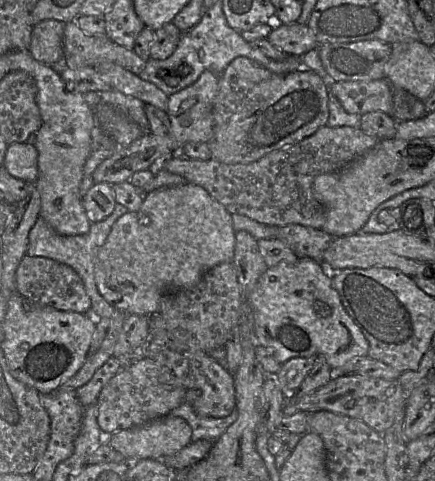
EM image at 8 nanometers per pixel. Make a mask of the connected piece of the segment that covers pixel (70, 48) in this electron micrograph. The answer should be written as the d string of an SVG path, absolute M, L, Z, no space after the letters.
M74 21L64 24L63 52L64 66L72 69L111 62L138 75L146 65L133 50L114 43L106 35L87 35Z

